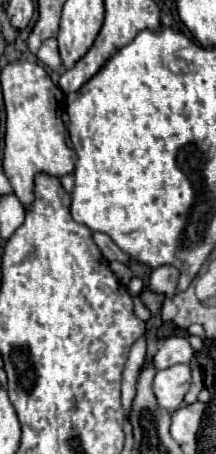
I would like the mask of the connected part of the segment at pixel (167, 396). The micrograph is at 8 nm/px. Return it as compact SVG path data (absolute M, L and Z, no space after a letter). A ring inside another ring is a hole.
M174 364L170 368L158 370L154 376L154 394L158 404L168 412L178 410L190 388L190 380L192 374L188 364Z

